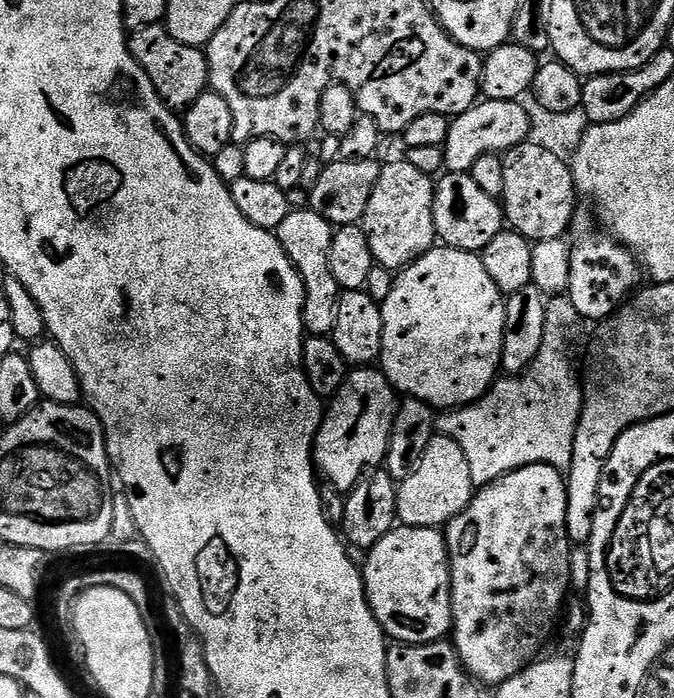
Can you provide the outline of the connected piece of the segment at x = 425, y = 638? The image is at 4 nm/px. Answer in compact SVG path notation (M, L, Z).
M393 528L370 549L362 575L368 605L383 626L385 637L401 644L435 644L451 633L452 569L448 566L448 542L443 531Z

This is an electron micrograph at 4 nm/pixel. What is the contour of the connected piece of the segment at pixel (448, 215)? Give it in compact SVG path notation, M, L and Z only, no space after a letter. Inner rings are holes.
M448 172L435 181L435 186L434 226L441 245L457 248L463 252L480 254L483 253L486 246L490 246L490 242L494 242L494 238L498 238L500 232L505 231L506 217L501 201L497 197L486 194L486 190L482 190L482 186L478 186L478 182L474 182L471 174L466 172Z

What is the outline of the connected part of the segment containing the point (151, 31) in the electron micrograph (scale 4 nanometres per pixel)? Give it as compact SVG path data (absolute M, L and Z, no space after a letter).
M163 23L131 29L126 36L132 57L146 70L154 90L173 110L187 110L198 97L209 91L208 57L204 48L186 46L168 33Z

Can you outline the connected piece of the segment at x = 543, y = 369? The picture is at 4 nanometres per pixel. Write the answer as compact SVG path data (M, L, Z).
M567 239L542 240L532 250L532 283L545 294L560 292L547 301L546 330L542 334L542 346L535 356L531 366L521 374L508 374L493 383L492 387L474 404L466 404L462 408L448 410L439 417L438 432L441 436L448 436L462 450L468 453L470 462L470 478L473 485L483 486L493 484L499 476L505 476L519 468L531 464L549 464L555 468L566 470L574 454L574 434L578 430L580 412L584 409L584 393L581 381L572 372L572 360L568 357L568 347L572 344L572 327L578 324L578 317L574 306L567 295L570 270L570 244Z

